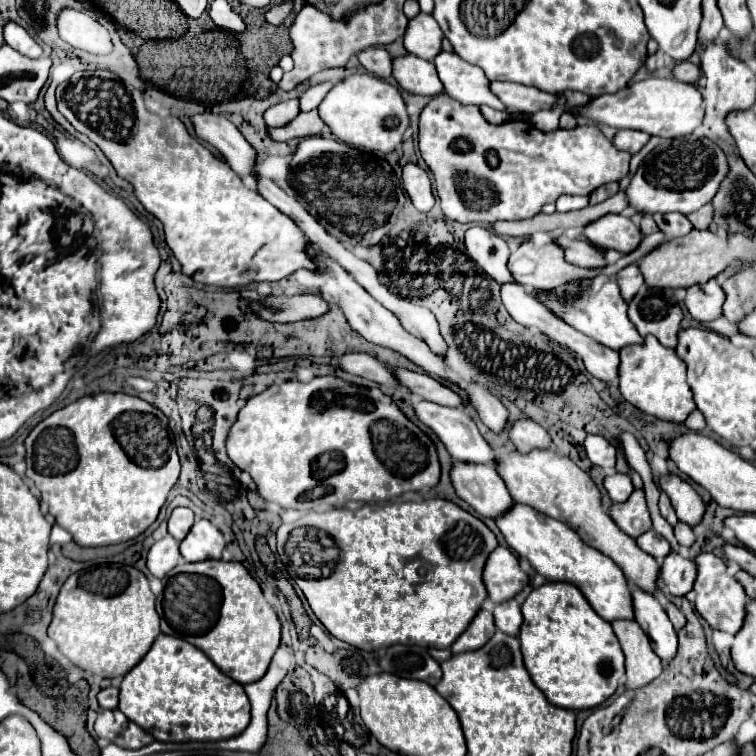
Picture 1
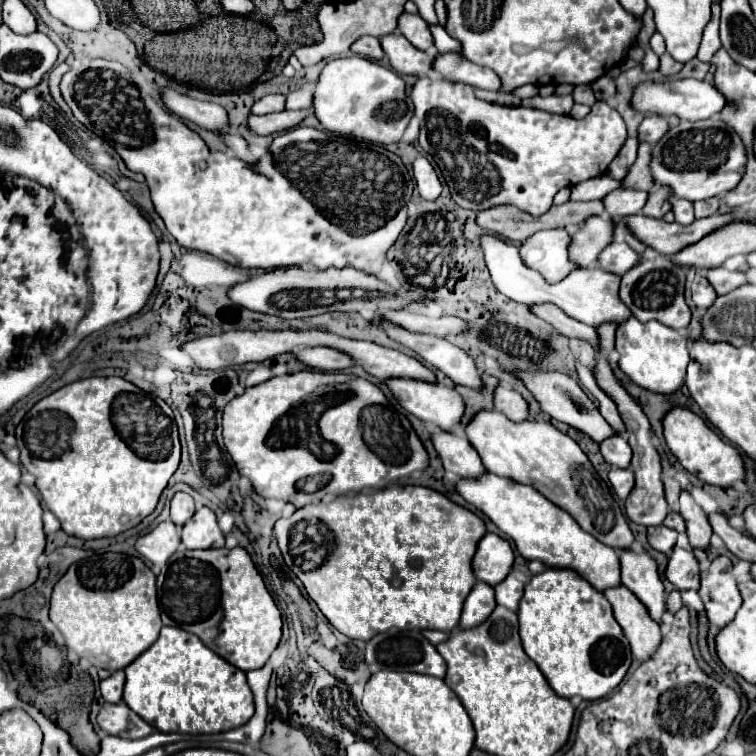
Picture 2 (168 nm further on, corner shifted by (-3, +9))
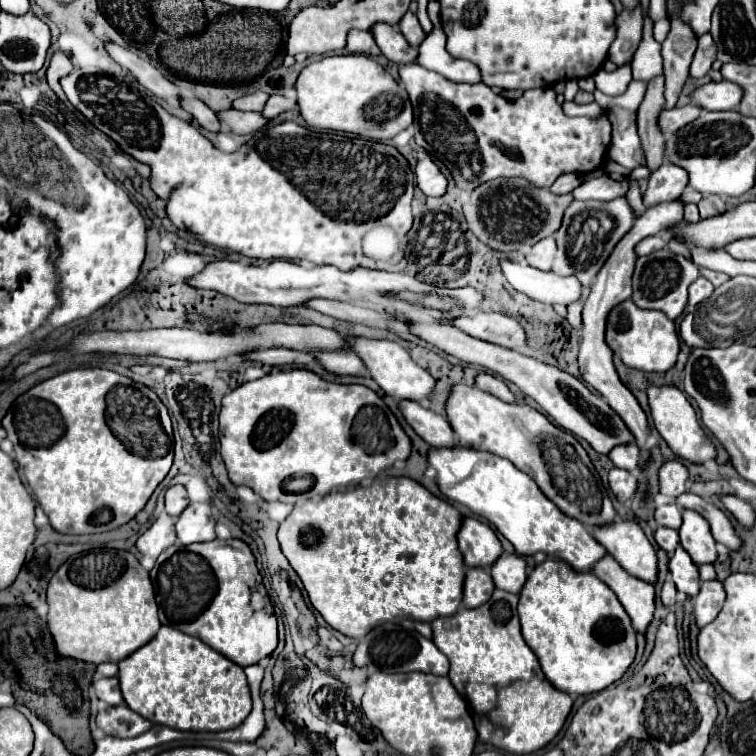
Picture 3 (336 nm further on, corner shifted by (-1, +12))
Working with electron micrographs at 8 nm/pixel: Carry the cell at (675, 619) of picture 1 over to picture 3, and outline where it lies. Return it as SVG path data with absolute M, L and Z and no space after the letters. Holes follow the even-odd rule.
M665 580L663 590L661 590L661 602L663 602L665 606L673 606L673 604L675 604L675 594L677 594L677 590L675 590L673 580Z

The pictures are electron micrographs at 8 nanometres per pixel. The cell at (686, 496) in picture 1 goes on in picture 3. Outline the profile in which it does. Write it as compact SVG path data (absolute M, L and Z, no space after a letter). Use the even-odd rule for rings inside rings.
M691 510L683 512L683 524L679 528L679 536L681 546L687 550L687 554L697 566L713 564L717 560L715 540L709 532L709 524L697 512Z

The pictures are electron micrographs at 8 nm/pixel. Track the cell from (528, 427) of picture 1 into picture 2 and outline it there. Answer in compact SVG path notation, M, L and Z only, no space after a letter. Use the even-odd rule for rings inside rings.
M505 387L495 389L495 411L501 411L505 417L509 417L515 423L529 419L527 401L517 391L511 391Z

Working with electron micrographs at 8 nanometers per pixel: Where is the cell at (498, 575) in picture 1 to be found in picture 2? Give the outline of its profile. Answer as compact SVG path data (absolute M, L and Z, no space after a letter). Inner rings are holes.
M487 533L477 545L477 553L473 557L473 571L477 581L495 587L511 573L513 561L515 555L509 541L495 533Z

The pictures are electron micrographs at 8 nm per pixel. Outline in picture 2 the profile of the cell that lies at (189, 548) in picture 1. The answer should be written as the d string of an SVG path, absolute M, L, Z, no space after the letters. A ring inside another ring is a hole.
M201 507L185 525L183 525L183 545L187 549L211 549L223 547L225 539L217 525L215 513L209 507Z

